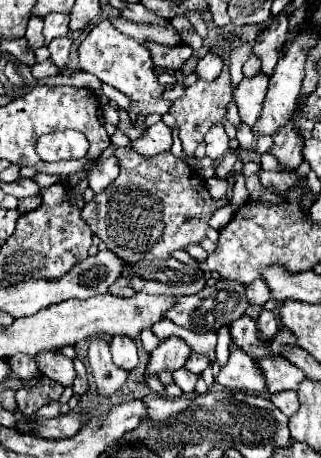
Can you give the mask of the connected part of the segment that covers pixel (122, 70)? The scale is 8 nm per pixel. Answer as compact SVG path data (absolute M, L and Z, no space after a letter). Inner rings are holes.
M100 21L80 43L80 69L96 75L104 83L112 85L114 89L126 93L130 97L130 109L128 115L132 121L136 121L136 115L150 115L150 113L166 113L170 109L170 101L164 101L160 95L164 87L158 83L158 77L154 75L154 63L150 57L150 51L134 41L132 37L126 37L124 33L118 33L118 29L110 21Z

